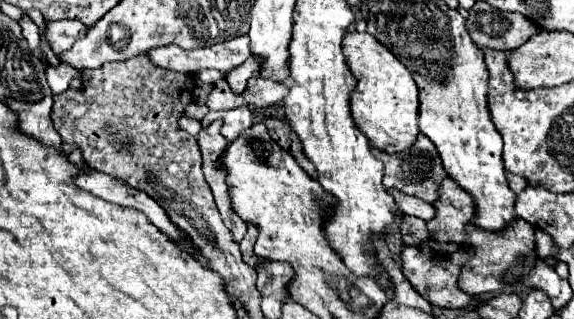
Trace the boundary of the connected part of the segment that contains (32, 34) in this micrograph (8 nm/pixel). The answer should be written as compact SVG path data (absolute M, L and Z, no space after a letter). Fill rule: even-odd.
M25 16L19 24L23 26L23 36L27 38L29 48L31 48L31 50L37 50L37 48L39 48L39 42L41 42L41 40L39 40L39 28L37 28L37 24L33 24L29 16Z

